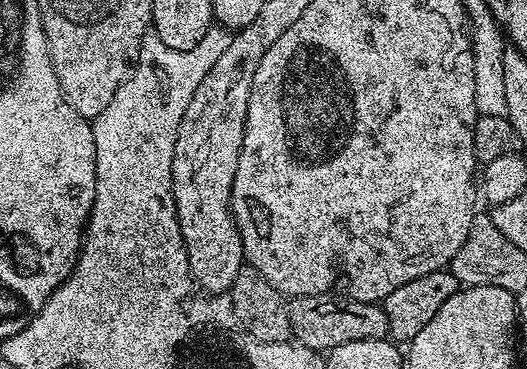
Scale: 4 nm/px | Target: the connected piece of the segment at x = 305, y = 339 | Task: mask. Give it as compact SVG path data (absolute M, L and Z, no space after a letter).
M349 294L295 295L289 300L292 336L303 347L319 353L329 353L336 345L348 345L348 341L385 339L390 335L386 310L377 303L365 303L351 299Z

